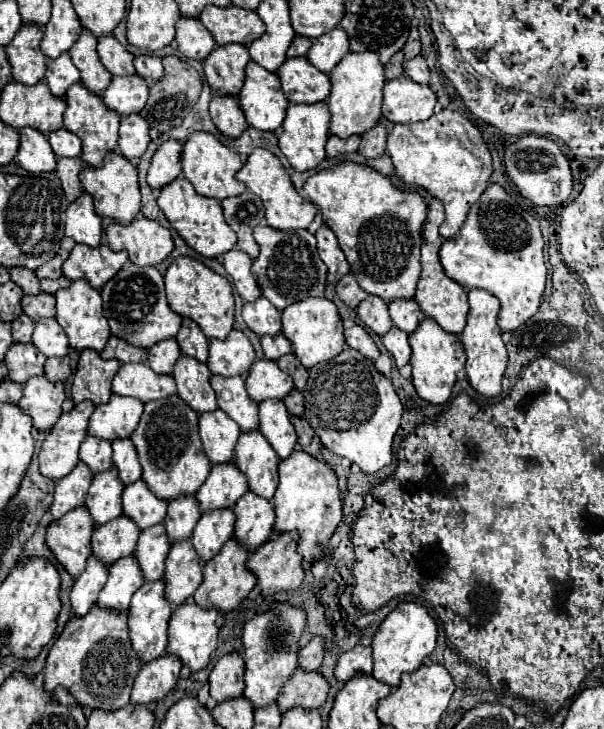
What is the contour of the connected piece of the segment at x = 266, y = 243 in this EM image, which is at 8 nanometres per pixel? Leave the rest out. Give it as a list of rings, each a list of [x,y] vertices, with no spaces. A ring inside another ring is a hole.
[[[268,225],[254,229],[254,239],[260,245],[260,255],[252,263],[252,273],[266,297],[276,309],[284,311],[288,305],[306,297],[324,297],[326,265],[318,259],[316,237],[306,229],[274,231]]]

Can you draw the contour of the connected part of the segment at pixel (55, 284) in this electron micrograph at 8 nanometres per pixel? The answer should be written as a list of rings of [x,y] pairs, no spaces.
[[[60,277],[60,279],[42,279],[40,281],[42,283],[42,291],[44,293],[56,293],[60,287],[68,287],[72,281],[68,281],[66,277]]]

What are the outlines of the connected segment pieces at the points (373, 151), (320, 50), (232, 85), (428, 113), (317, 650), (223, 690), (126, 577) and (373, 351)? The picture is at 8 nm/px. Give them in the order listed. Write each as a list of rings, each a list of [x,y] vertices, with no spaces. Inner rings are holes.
[[[378,123],[372,131],[362,135],[358,153],[364,155],[366,159],[378,159],[386,153],[386,129],[382,123]]]
[[[338,27],[314,39],[306,59],[322,73],[330,73],[346,53],[348,53],[348,35],[344,33],[344,29]]]
[[[226,45],[224,49],[216,47],[204,59],[204,77],[210,85],[210,93],[236,97],[242,89],[248,61],[250,57],[244,45]]]
[[[400,75],[384,85],[382,117],[392,123],[426,121],[434,115],[436,95],[430,87],[416,85],[412,79]]]
[[[314,637],[308,645],[300,647],[298,667],[304,671],[318,671],[318,667],[322,665],[322,655],[324,655],[324,641],[322,637]]]
[[[240,653],[224,655],[210,673],[210,697],[216,703],[242,697],[244,693],[244,659]]]
[[[124,557],[124,561],[118,561],[112,565],[112,569],[108,569],[108,581],[102,587],[96,605],[102,609],[126,611],[142,581],[144,579],[140,579],[140,569],[136,569],[136,559]]]
[[[354,325],[354,327],[346,329],[344,335],[346,335],[346,345],[348,345],[348,347],[356,349],[358,353],[362,353],[366,359],[372,359],[372,361],[378,359],[380,351],[378,351],[376,343],[372,341],[372,337],[364,331],[364,327]]]

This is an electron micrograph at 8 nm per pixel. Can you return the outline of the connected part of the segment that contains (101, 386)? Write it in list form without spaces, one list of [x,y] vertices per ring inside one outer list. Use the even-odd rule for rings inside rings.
[[[96,351],[80,353],[78,369],[72,383],[72,401],[92,401],[94,405],[106,403],[112,395],[112,377],[116,375],[118,367],[118,361],[104,361]]]

